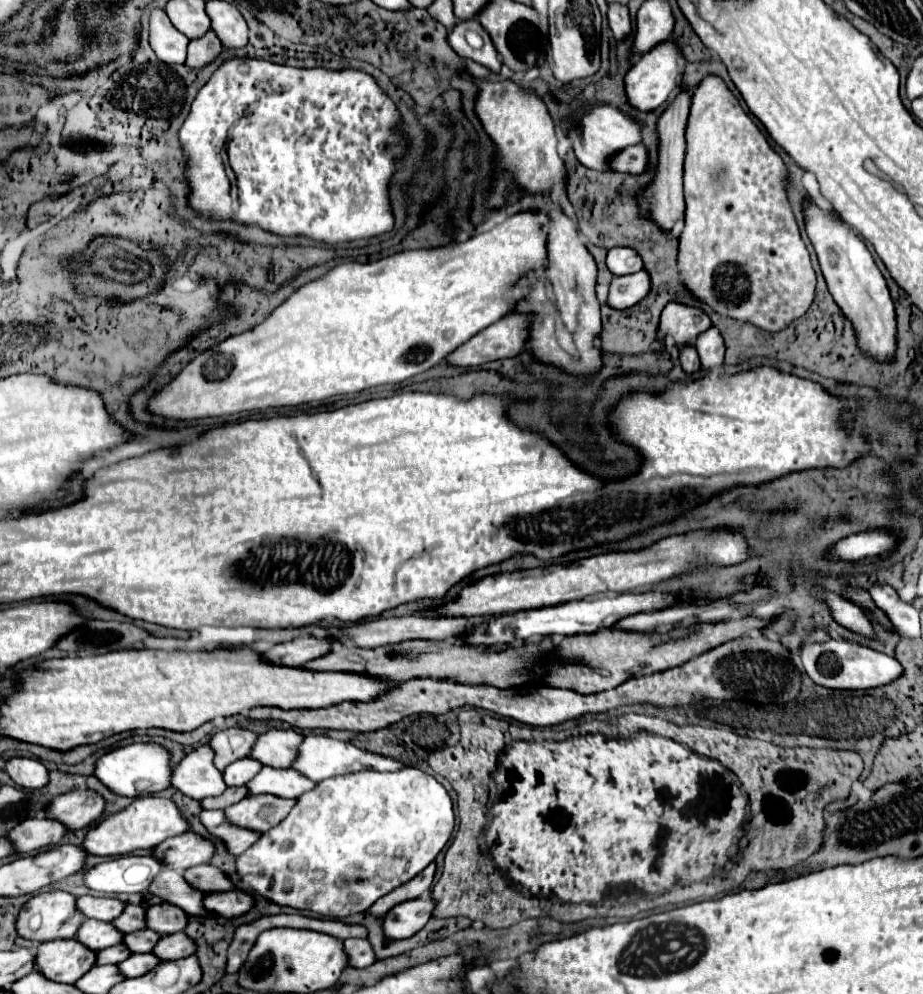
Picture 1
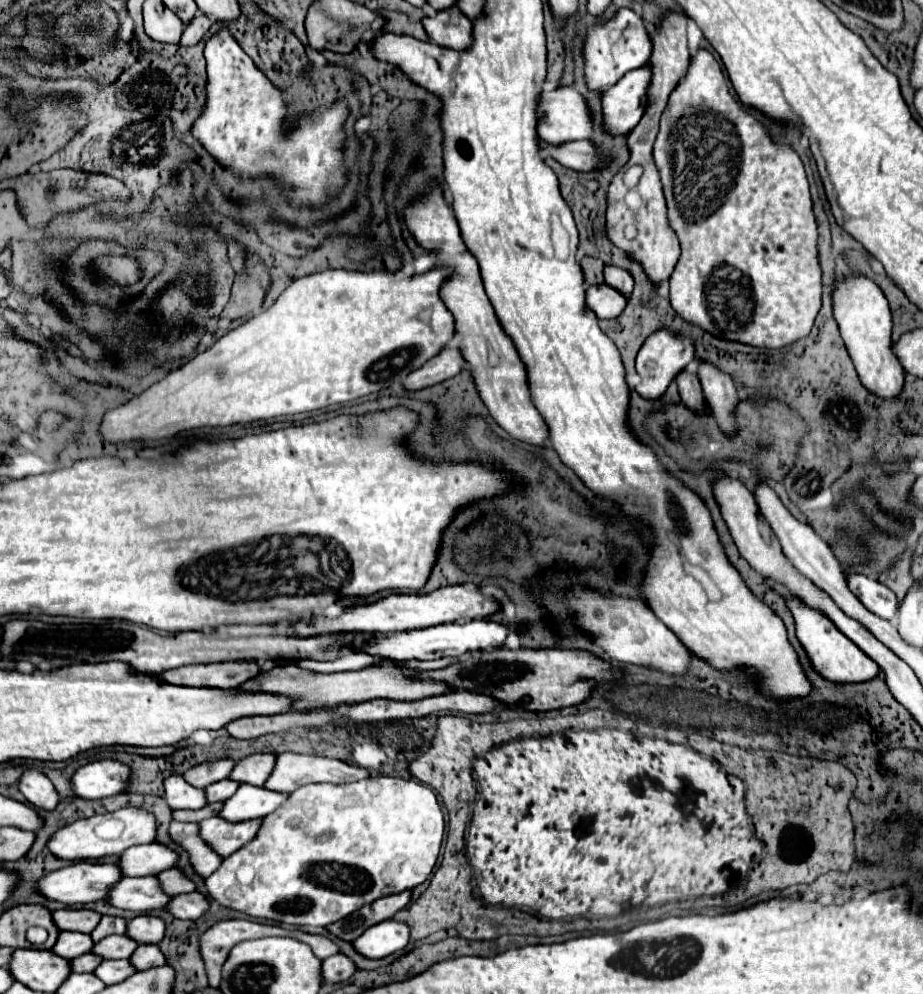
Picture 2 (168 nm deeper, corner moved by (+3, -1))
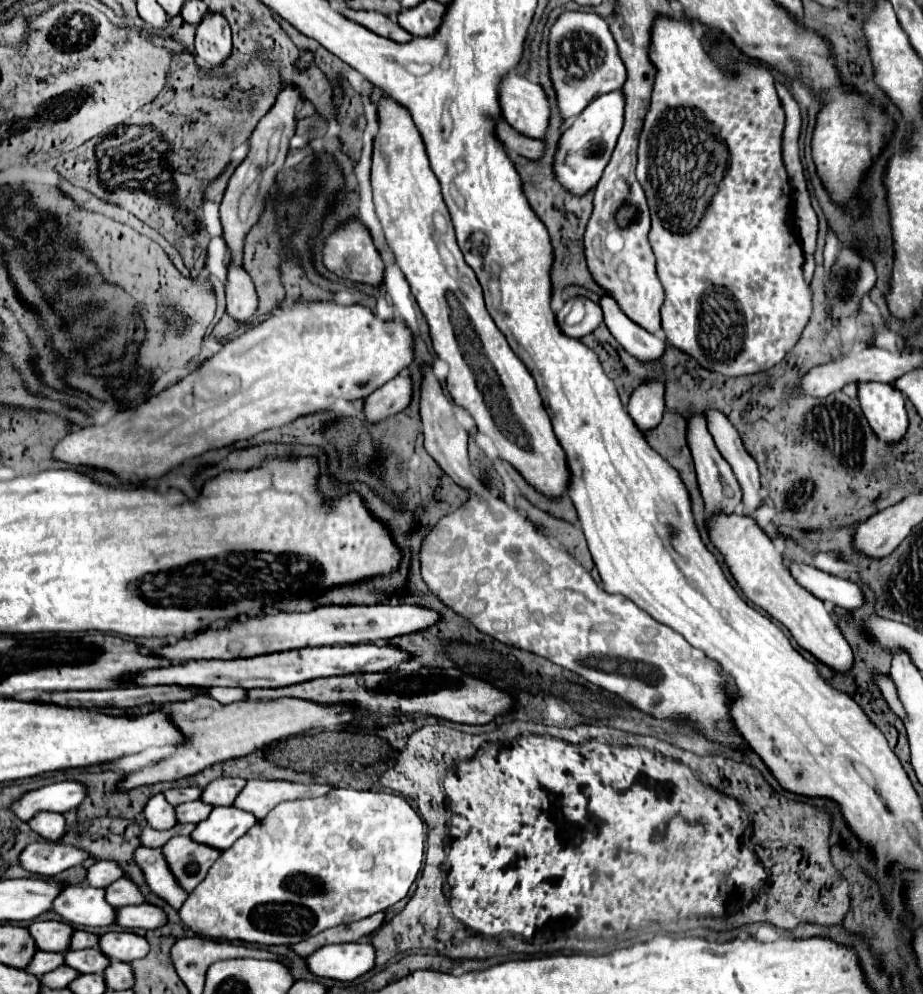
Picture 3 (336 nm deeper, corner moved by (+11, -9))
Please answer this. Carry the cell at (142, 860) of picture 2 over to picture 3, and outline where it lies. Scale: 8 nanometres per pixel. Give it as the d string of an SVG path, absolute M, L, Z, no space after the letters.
M96 861L90 869L88 869L88 883L92 887L108 887L110 883L114 883L114 879L122 879L126 873L120 867L120 863L114 861Z

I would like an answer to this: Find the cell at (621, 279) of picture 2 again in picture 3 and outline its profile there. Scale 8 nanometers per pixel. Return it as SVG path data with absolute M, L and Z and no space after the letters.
M602 295L600 307L604 311L604 323L608 325L610 333L616 337L616 341L636 359L640 361L656 361L664 353L666 343L658 339L656 335L642 331L638 323L628 319L624 311L620 311L618 303L610 299L610 295Z

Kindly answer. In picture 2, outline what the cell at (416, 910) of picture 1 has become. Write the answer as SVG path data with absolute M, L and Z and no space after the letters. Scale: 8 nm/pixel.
M382 921L366 929L352 947L366 959L388 957L408 945L408 927L402 921Z

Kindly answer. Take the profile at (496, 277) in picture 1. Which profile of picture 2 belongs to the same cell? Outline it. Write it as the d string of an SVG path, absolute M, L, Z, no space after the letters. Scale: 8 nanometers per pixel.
M330 269L330 271L300 277L276 299L276 303L270 309L262 311L260 315L254 315L252 319L244 321L236 329L228 331L210 349L198 353L194 359L190 359L180 369L170 371L162 381L154 383L140 397L134 397L130 403L108 411L102 417L100 433L102 433L104 441L108 441L108 443L138 441L138 439L152 439L154 441L154 439L166 439L166 437L174 437L182 431L194 431L194 429L202 429L202 427L228 427L228 425L236 425L236 423L252 423L256 419L270 419L270 417L280 417L280 415L318 411L318 409L326 409L326 407L336 405L336 403L348 403L348 401L354 401L358 397L378 393L384 387L392 387L394 383L400 383L402 379L406 379L406 375L412 369L422 367L422 363L426 363L428 359L438 355L438 351L444 347L444 343L448 343L454 337L454 317L450 315L450 311L446 309L446 305L442 303L440 295L438 295L440 283L448 273L450 273L448 269L430 269L422 275L414 275L414 277L398 281L398 283L392 279L392 273L386 273L386 271L358 273L358 271L344 271L344 269Z

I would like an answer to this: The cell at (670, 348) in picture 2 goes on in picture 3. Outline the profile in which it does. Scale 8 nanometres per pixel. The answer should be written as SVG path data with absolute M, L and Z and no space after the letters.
M658 377L650 379L650 383L640 383L634 389L634 395L630 395L630 403L626 409L640 431L656 427L664 413L662 383L658 383Z

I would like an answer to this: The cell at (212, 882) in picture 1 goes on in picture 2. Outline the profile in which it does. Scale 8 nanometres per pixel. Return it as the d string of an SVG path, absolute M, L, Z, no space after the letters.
M176 867L158 873L156 879L158 879L162 891L166 895L170 895L170 897L180 895L180 893L192 893L194 891L194 883L188 877L184 877Z

